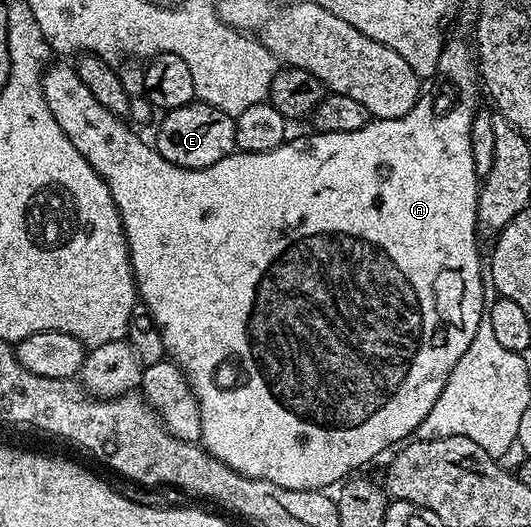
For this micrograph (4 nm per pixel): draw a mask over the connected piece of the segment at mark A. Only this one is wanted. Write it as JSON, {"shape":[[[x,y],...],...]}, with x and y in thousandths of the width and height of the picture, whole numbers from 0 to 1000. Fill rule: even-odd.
{"shape":[[[851,70],[838,78],[825,114],[825,139],[817,154],[808,161],[815,163],[808,171],[804,165],[793,176],[791,188],[780,197],[780,205],[772,205],[772,213],[765,213],[765,220],[697,228],[682,243],[674,243],[674,250],[614,250],[612,254],[588,250],[582,252],[582,262],[544,260],[529,277],[516,281],[508,288],[478,288],[476,292],[439,288],[427,292],[418,304],[411,304],[379,323],[360,323],[358,319],[320,311],[320,304],[313,304],[296,288],[292,275],[279,271],[277,277],[234,233],[239,230],[228,218],[192,205],[192,197],[185,197],[185,190],[177,190],[177,182],[169,182],[169,167],[162,167],[162,159],[154,159],[154,152],[145,144],[141,131],[134,123],[98,125],[92,133],[89,127],[79,140],[79,161],[83,165],[83,188],[94,205],[94,213],[102,213],[102,228],[109,228],[109,243],[117,243],[117,250],[124,250],[132,273],[139,273],[139,281],[147,281],[147,288],[154,288],[154,296],[162,296],[169,319],[177,319],[177,326],[185,326],[185,334],[207,357],[207,372],[215,372],[215,387],[226,404],[230,433],[241,457],[241,484],[249,495],[249,522],[256,533],[256,556],[269,586],[284,596],[286,605],[294,609],[294,620],[301,624],[301,636],[309,647],[311,674],[330,687],[341,706],[354,717],[354,732],[362,738],[362,750],[365,750],[369,763],[377,770],[377,795],[380,797],[377,839],[392,860],[401,861],[412,877],[424,877],[433,890],[444,892],[465,907],[508,911],[531,926],[610,930],[620,926],[618,922],[629,920],[627,924],[631,924],[635,918],[646,917],[657,901],[676,894],[670,892],[676,884],[685,884],[691,877],[704,875],[721,854],[733,852],[731,856],[736,856],[748,843],[759,841],[782,825],[789,806],[795,805],[795,797],[800,797],[802,786],[810,782],[810,774],[817,770],[817,763],[829,751],[849,702],[868,681],[870,672],[878,668],[878,660],[885,657],[885,649],[900,626],[904,607],[915,598],[908,528],[904,524],[908,510],[904,467],[896,461],[896,444],[900,446],[896,389],[900,387],[904,357],[896,321],[893,319],[893,296],[885,288],[885,243],[900,214],[896,184],[908,178],[908,163],[900,154],[900,112],[883,82],[879,87],[870,74]]]}

